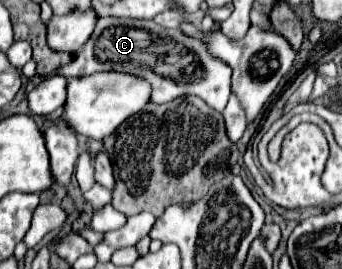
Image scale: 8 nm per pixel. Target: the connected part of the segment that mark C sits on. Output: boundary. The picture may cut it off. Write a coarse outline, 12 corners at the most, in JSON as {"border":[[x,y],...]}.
{"border":[[101,16],[65,78],[125,72],[217,112],[231,68],[179,30]]}

